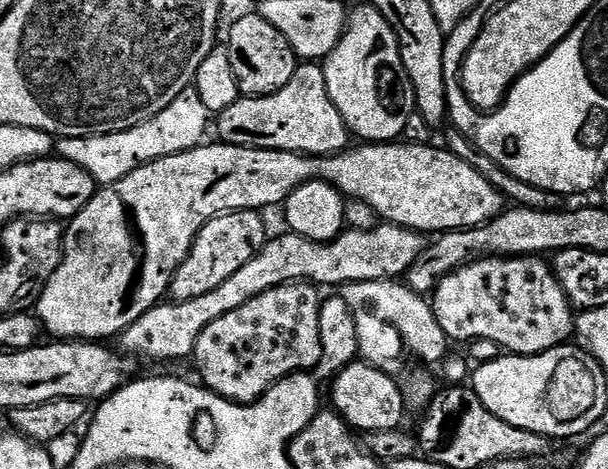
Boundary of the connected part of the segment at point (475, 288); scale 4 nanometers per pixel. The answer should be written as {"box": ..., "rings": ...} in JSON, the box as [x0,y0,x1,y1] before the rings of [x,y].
{"box":[432,256,576,354],"rings":[[[482,256],[468,262],[440,280],[432,292],[432,309],[447,339],[470,342],[473,338],[483,338],[512,354],[539,354],[563,345],[569,339],[566,337],[574,334],[576,321],[575,311],[554,277],[551,263],[538,256]]]}

